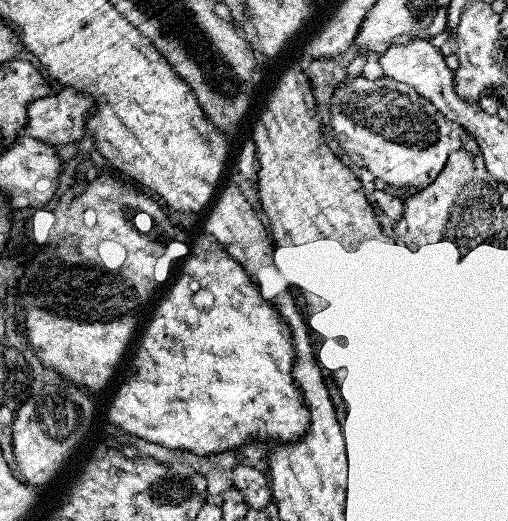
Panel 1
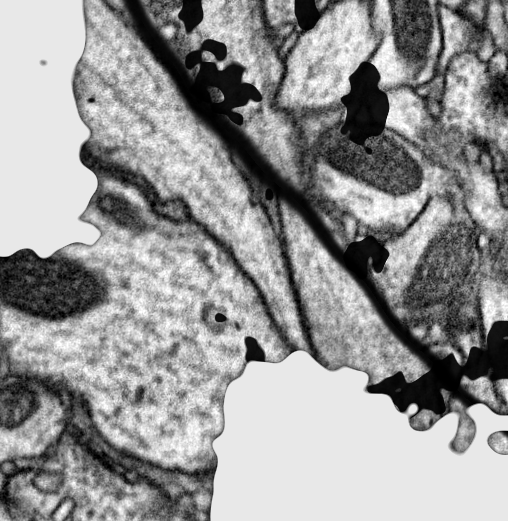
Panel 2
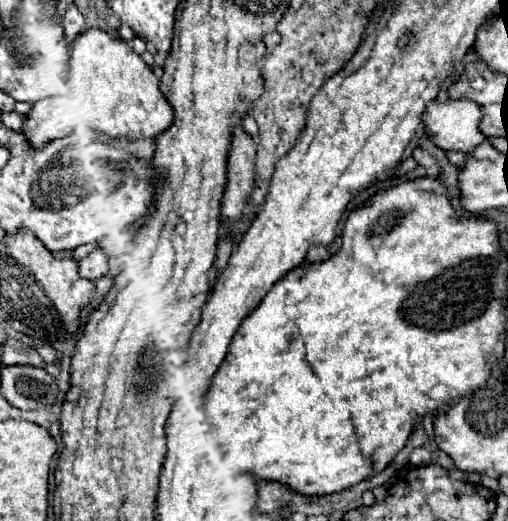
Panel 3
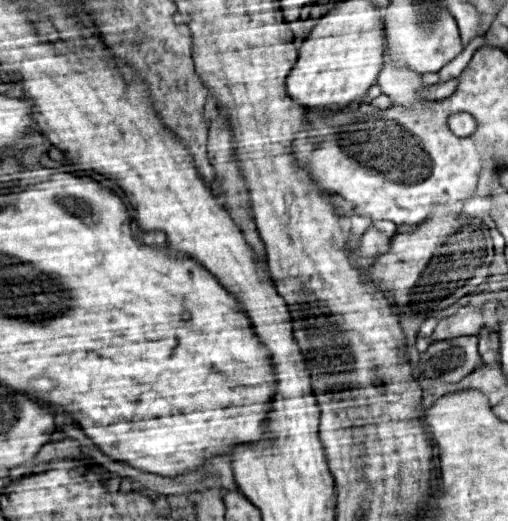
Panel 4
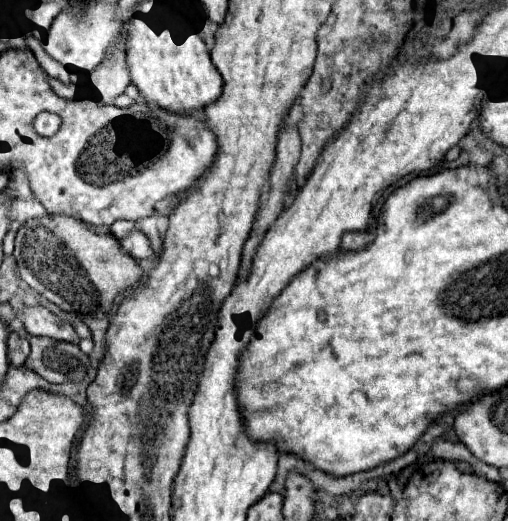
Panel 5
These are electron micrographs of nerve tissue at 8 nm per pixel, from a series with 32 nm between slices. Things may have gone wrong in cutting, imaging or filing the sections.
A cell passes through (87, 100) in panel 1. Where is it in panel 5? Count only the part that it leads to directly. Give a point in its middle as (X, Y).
(507, 120)

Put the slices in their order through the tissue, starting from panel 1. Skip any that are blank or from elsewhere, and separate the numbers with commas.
1, 2, 3, 4, 5

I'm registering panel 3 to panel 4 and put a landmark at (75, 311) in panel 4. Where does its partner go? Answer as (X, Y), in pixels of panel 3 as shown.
(404, 322)

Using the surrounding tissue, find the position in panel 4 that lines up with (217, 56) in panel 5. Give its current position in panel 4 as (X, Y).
(290, 56)

